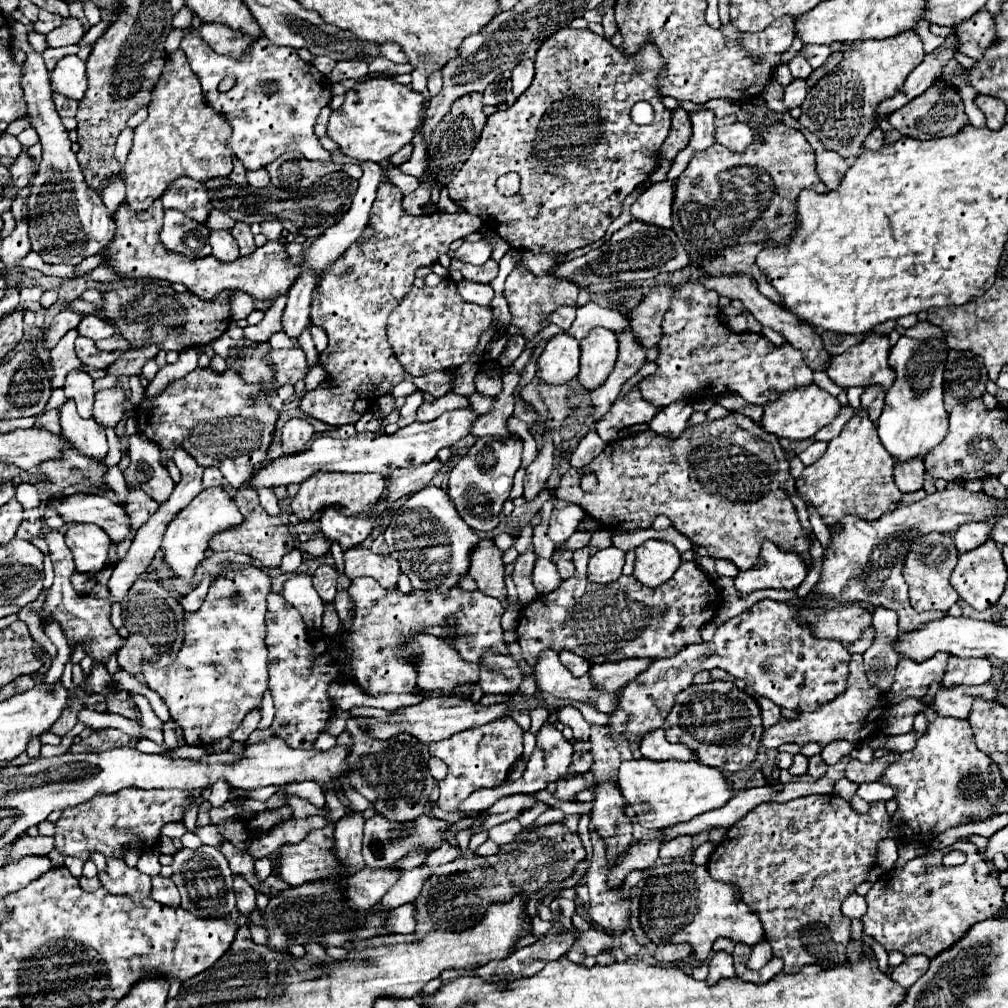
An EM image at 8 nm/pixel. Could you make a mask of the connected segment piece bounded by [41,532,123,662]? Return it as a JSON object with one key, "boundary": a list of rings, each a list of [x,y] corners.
{"boundary":[[[61,532],[45,534],[45,542],[49,546],[49,556],[53,560],[55,582],[47,590],[47,600],[45,600],[45,606],[41,612],[43,620],[53,616],[61,624],[61,628],[69,640],[73,640],[75,644],[87,646],[87,654],[91,654],[93,660],[107,662],[107,658],[111,654],[115,654],[117,648],[121,648],[121,644],[123,644],[123,638],[117,634],[117,630],[109,622],[111,600],[89,600],[89,596],[81,596],[73,590],[71,574],[75,572],[75,564],[73,564],[73,556],[71,556],[69,548],[65,546],[65,538]]]}

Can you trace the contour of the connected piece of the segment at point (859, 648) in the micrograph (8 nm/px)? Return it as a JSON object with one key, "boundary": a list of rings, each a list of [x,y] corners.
{"boundary":[[[871,625],[867,630],[865,630],[859,638],[859,640],[856,640],[855,642],[849,644],[847,649],[849,650],[849,653],[851,655],[853,654],[863,654],[869,646],[871,646],[875,634],[874,626]]]}

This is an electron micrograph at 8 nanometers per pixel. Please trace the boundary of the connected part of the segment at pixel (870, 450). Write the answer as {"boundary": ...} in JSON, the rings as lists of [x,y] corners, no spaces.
{"boundary":[[[859,410],[845,424],[841,434],[829,442],[823,458],[805,466],[795,486],[799,496],[819,510],[825,524],[839,522],[849,514],[865,520],[877,520],[885,512],[897,508],[897,502],[901,502],[903,496],[893,482],[893,466],[893,458],[877,436],[877,426],[869,420],[865,410]]]}

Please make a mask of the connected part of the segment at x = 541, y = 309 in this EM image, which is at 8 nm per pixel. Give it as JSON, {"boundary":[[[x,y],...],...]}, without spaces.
{"boundary":[[[517,266],[505,280],[505,298],[509,302],[509,310],[513,314],[511,318],[511,324],[521,328],[523,330],[523,336],[529,340],[531,336],[535,336],[539,332],[539,328],[543,328],[543,320],[547,318],[549,312],[557,310],[559,306],[567,304],[567,306],[573,306],[575,300],[577,300],[577,284],[567,280],[567,278],[555,278],[551,274],[545,274],[545,276],[535,276],[531,274],[529,270]]]}

